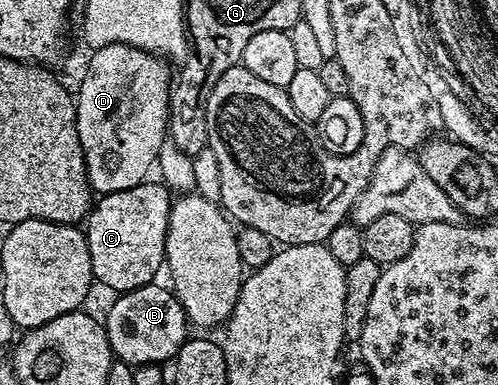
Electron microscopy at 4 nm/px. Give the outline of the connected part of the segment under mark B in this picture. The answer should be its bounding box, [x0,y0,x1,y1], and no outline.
[105,285,189,368]

